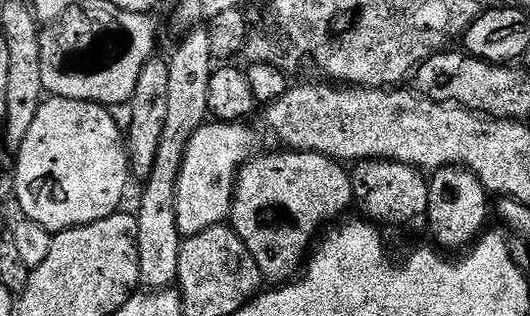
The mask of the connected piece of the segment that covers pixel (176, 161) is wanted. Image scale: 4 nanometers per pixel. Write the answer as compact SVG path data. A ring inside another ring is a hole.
M194 29L189 32L190 35L183 41L182 45L175 51L174 56L169 56L168 62L170 64L170 73L168 75L168 114L166 124L164 124L164 134L160 136L160 149L156 153L156 165L152 169L152 173L144 181L146 187L142 191L142 200L138 203L138 211L136 210L136 218L138 221L138 274L143 284L147 283L147 288L150 289L170 289L177 284L178 281L178 262L180 261L180 249L182 248L182 241L184 236L178 231L178 178L182 172L184 165L184 157L188 149L188 141L192 141L192 137L200 130L204 124L211 118L210 110L208 109L208 81L215 73L215 57L214 57L214 43L210 40L210 32L206 29Z

